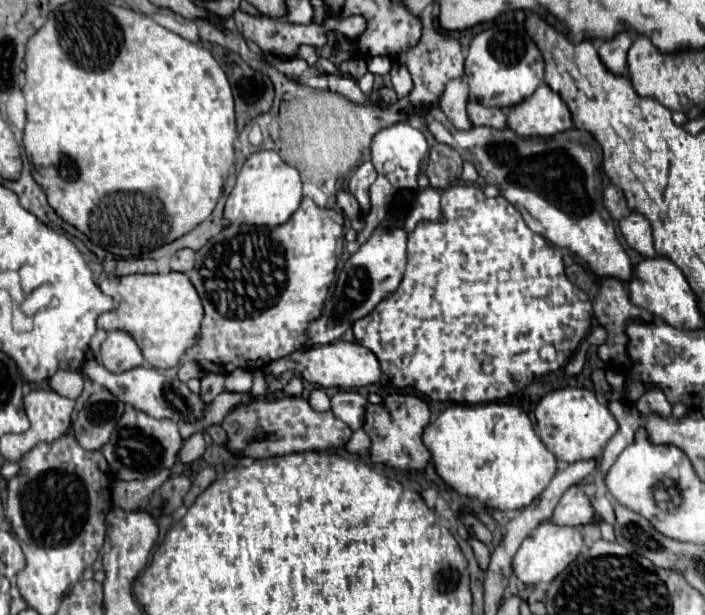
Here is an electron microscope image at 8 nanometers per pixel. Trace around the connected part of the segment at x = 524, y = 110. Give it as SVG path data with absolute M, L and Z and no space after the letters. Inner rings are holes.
M543 83L531 97L509 109L509 129L523 137L551 137L573 129L573 121L561 97Z

